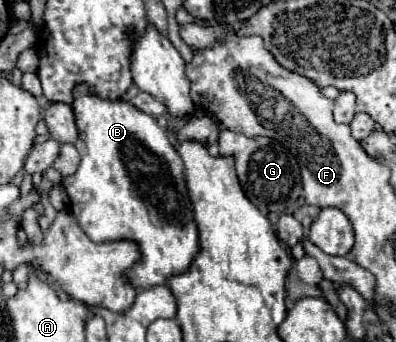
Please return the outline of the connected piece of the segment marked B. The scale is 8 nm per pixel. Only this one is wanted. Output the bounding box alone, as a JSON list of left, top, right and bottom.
[61,86,199,290]

